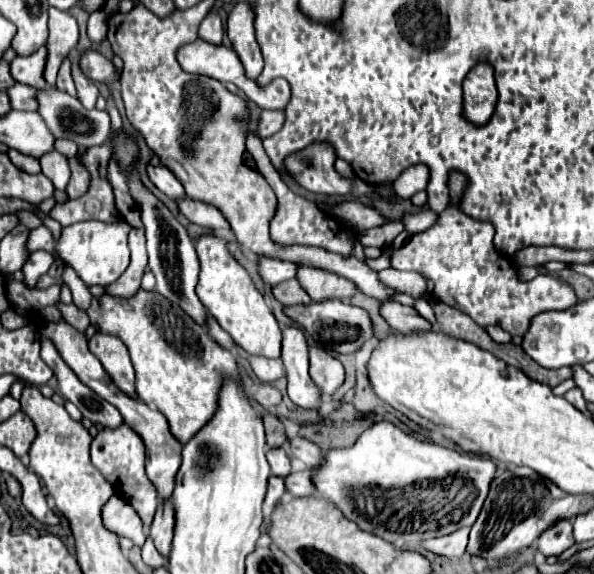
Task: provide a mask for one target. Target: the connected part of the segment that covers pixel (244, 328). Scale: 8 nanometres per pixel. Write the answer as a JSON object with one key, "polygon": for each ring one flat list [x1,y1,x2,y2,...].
{"polygon":[[213,235,199,237,197,255,201,261,197,295,207,311,217,319,217,323,233,337,237,345,241,345,249,355,279,359,281,355,281,329,271,309,267,307,263,295,253,285,249,273,231,257,227,251,227,241]]}

